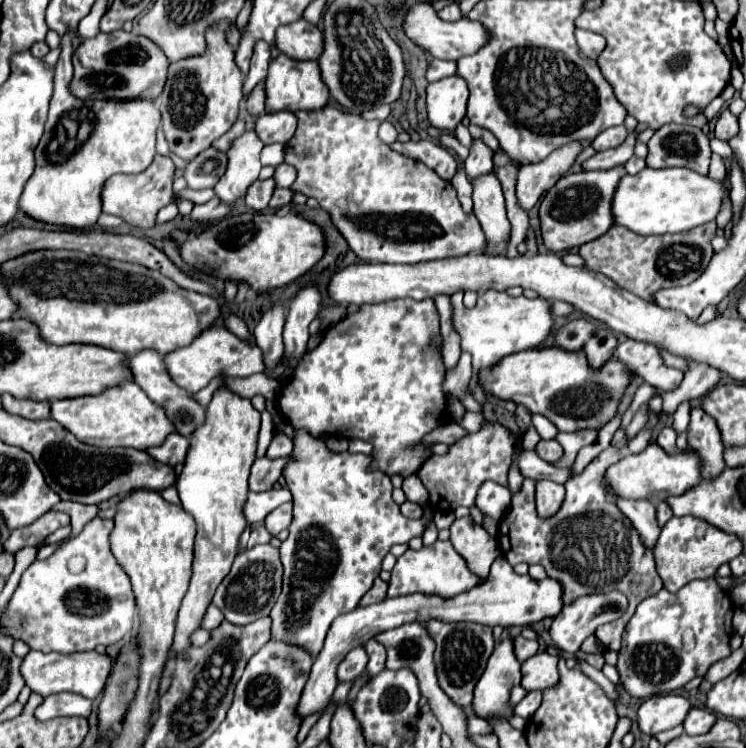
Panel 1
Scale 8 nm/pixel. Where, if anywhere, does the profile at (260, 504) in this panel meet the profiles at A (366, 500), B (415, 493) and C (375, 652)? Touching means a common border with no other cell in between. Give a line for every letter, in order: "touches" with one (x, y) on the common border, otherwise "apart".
A: touches (290, 492)
B: apart
C: apart

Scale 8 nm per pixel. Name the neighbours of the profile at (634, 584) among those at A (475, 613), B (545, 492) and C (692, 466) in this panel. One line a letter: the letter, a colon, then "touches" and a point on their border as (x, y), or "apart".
A: touches (561, 588)
B: touches (535, 503)
C: touches (609, 466)

